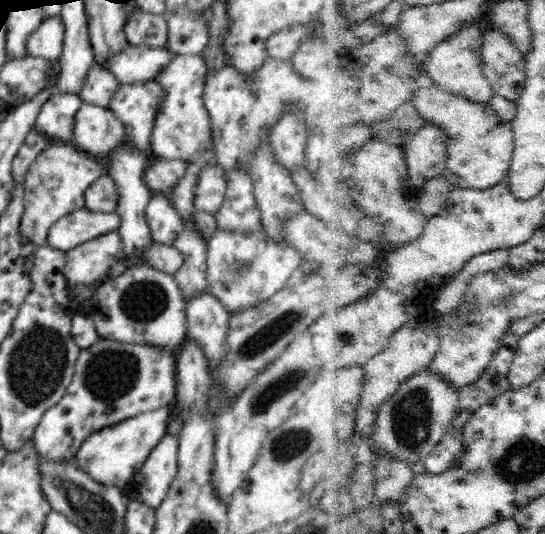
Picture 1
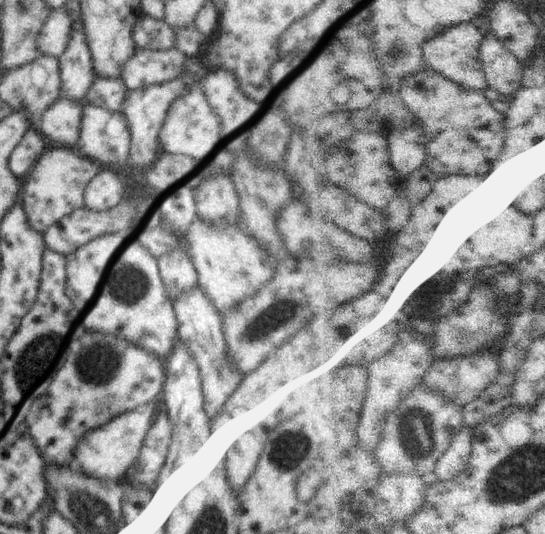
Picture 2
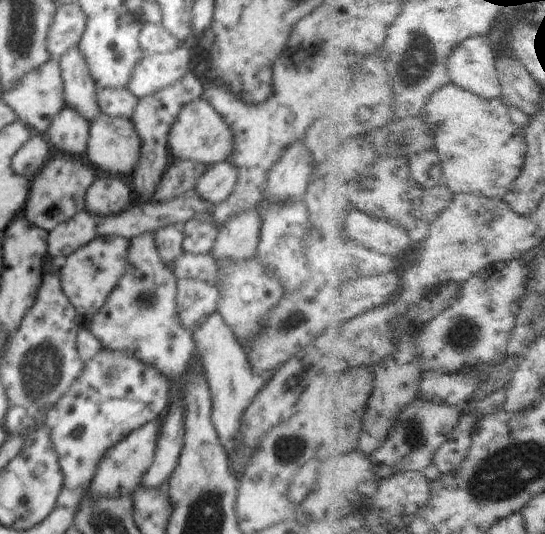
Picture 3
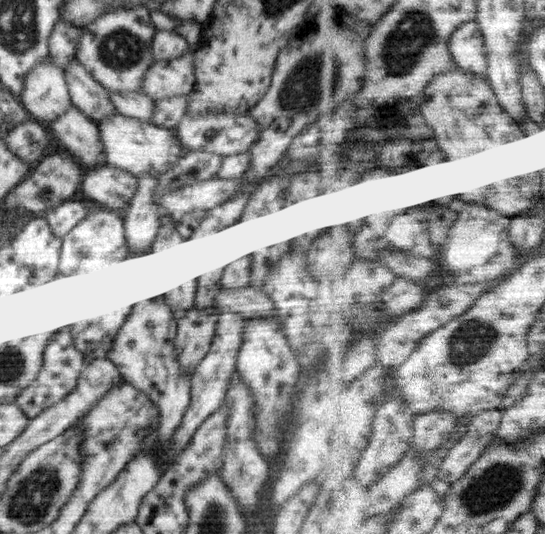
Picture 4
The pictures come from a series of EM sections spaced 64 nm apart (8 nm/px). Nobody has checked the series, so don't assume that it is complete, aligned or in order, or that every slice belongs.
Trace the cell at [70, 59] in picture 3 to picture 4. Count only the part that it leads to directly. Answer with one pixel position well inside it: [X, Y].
[92, 100]

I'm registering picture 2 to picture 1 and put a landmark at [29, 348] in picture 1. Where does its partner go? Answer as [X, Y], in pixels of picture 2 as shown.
[32, 350]

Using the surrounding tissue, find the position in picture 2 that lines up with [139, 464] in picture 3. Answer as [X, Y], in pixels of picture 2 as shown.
[128, 454]

